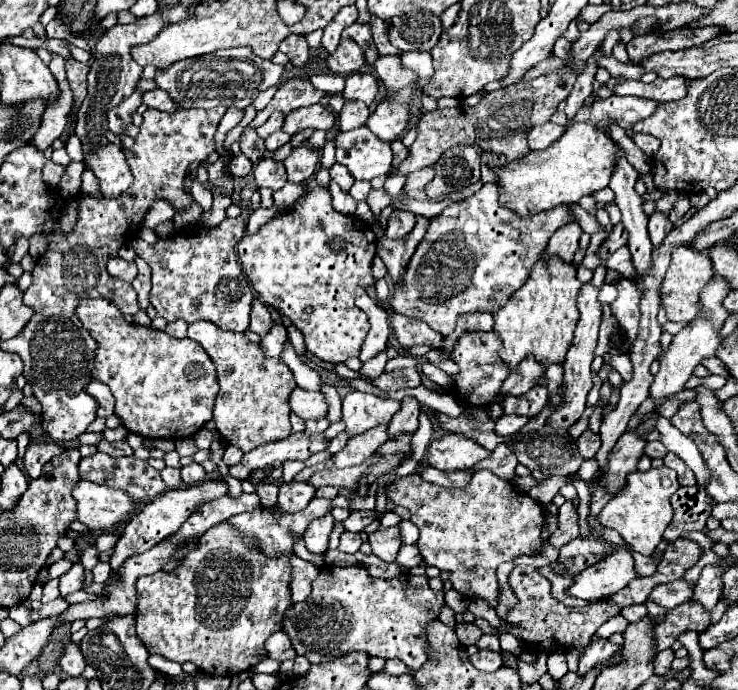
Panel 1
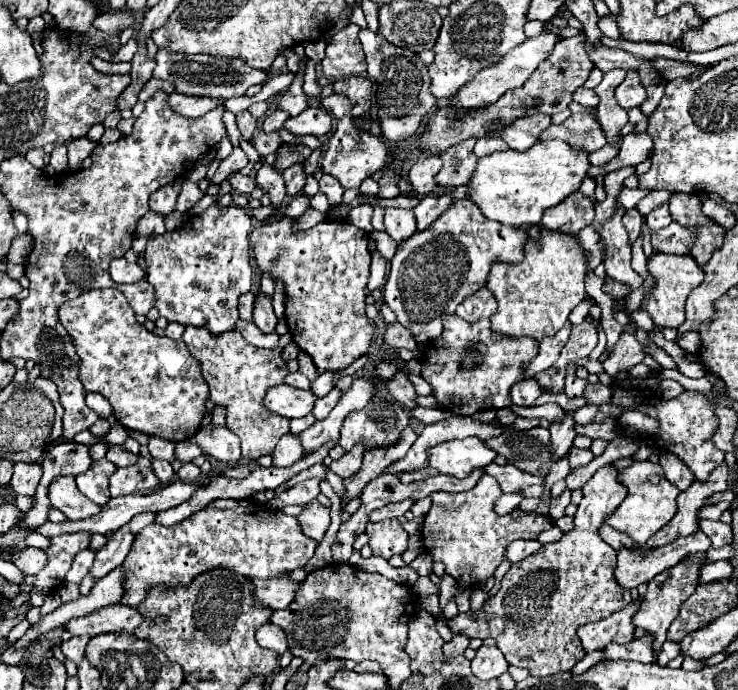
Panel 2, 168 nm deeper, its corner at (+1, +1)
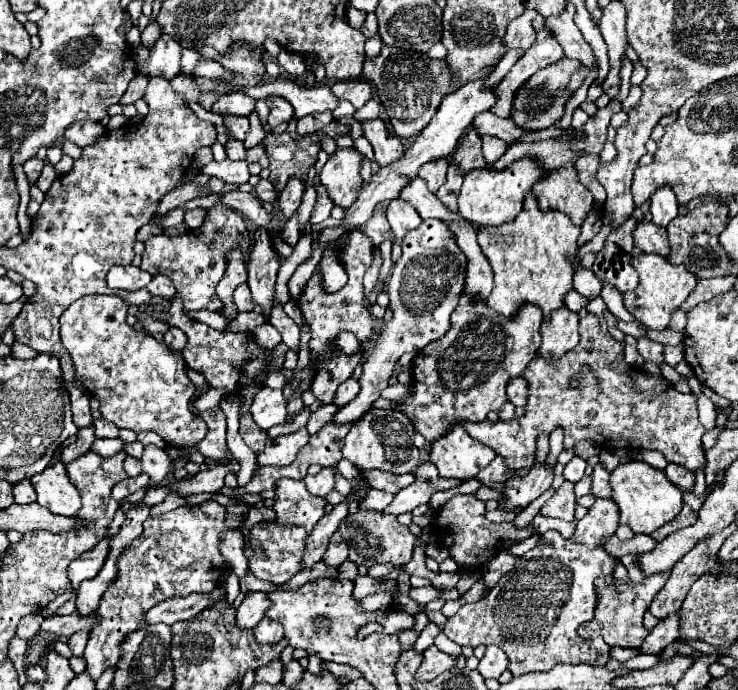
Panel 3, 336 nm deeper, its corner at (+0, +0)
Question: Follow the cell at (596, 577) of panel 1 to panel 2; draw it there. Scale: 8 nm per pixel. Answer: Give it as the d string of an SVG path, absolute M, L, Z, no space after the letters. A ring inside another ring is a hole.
M700 527L696 533L688 537L678 537L668 545L652 549L650 553L624 549L618 553L616 581L626 589L634 589L642 583L648 583L660 571L674 567L686 555L692 555L696 551L708 551L708 549L710 549L710 539L700 531Z

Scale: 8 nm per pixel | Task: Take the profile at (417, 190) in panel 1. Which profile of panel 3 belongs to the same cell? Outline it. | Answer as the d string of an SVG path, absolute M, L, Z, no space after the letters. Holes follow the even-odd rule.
M441 158L441 160L431 160L429 164L423 164L421 170L419 170L419 176L427 182L427 188L431 192L437 192L439 186L445 184L445 176L447 176L447 160Z

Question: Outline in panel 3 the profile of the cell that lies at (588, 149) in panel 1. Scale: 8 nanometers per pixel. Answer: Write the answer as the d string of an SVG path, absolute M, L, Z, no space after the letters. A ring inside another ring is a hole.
M529 158L519 160L517 164L509 164L505 172L489 172L489 164L487 168L475 168L473 172L465 174L459 196L459 214L479 228L501 226L521 212L525 196L533 192L533 184L537 184L537 180L543 180L547 174L549 172L545 172L541 164Z

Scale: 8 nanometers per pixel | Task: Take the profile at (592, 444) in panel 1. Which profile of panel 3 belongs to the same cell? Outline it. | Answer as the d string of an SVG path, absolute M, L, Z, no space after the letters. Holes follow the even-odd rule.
M575 456L575 458L565 466L563 476L565 476L565 480L569 480L569 482L579 482L579 480L583 478L583 474L585 474L585 468L587 468L587 462L585 462L583 458Z

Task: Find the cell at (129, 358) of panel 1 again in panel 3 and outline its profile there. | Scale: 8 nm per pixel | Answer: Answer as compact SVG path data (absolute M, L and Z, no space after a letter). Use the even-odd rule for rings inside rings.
M91 294L73 302L61 314L61 342L75 364L75 384L87 388L99 400L105 420L135 434L153 430L165 444L195 448L205 438L207 424L189 410L195 386L187 376L187 364L163 340L143 336L127 324L127 306L121 296Z

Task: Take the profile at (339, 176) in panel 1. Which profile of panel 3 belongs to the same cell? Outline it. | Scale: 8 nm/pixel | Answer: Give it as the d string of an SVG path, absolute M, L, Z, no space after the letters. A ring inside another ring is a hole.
M317 184L317 204L313 208L313 214L311 214L311 222L313 224L319 224L323 222L325 218L329 218L331 210L333 210L333 200L329 200L329 196L325 196L325 188L321 188L321 184Z

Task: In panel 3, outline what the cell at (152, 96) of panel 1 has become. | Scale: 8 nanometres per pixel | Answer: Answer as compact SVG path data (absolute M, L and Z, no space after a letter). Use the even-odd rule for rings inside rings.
M223 94L215 100L213 108L215 114L237 114L237 116L247 116L251 110L255 110L255 100L245 96L245 94Z

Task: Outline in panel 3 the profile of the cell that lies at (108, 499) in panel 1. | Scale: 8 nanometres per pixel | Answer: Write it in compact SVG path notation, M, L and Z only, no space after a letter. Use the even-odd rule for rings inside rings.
M59 462L47 466L41 474L31 478L31 484L37 492L37 504L53 514L77 516L81 508L81 494L71 484L65 466Z

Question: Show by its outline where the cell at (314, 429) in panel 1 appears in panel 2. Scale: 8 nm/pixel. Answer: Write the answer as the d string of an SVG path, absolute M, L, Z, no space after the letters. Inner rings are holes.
M334 387L326 397L322 397L322 399L318 399L316 401L316 405L314 405L314 417L320 421L320 419L326 419L328 417L328 413L334 409L334 405L338 403L338 399L342 397L342 391L338 389L338 387Z

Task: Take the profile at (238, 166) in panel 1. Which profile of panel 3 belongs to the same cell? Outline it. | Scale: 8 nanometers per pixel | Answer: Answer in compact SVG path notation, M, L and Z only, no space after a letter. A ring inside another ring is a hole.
M229 140L225 144L225 150L227 150L229 160L245 160L247 158L247 150L245 150L243 142L239 142L239 140Z

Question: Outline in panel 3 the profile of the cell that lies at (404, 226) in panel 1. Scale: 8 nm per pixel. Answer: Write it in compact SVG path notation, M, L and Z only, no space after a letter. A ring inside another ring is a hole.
M399 198L391 200L391 204L387 208L387 220L395 234L395 240L403 240L403 236L409 230L413 230L421 224L421 216L417 216L417 210L409 202L403 202Z

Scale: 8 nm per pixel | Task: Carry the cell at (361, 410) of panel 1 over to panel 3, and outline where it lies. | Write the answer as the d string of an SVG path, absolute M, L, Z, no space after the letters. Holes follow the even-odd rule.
M369 408L359 420L351 424L349 434L345 436L343 444L343 458L353 462L357 468L371 470L389 470L393 474L415 472L419 464L419 450L411 446L411 420L403 412L383 410L383 408Z

